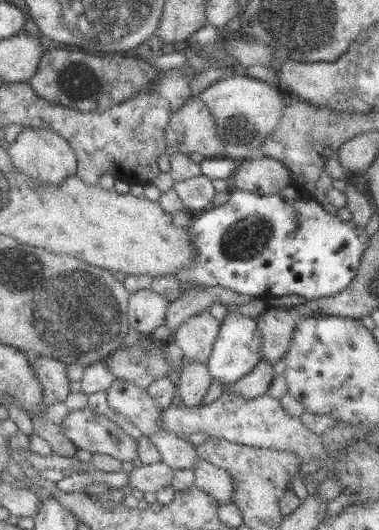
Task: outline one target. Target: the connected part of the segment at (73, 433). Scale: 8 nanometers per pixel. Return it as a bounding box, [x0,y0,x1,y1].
[60,407,137,461]

